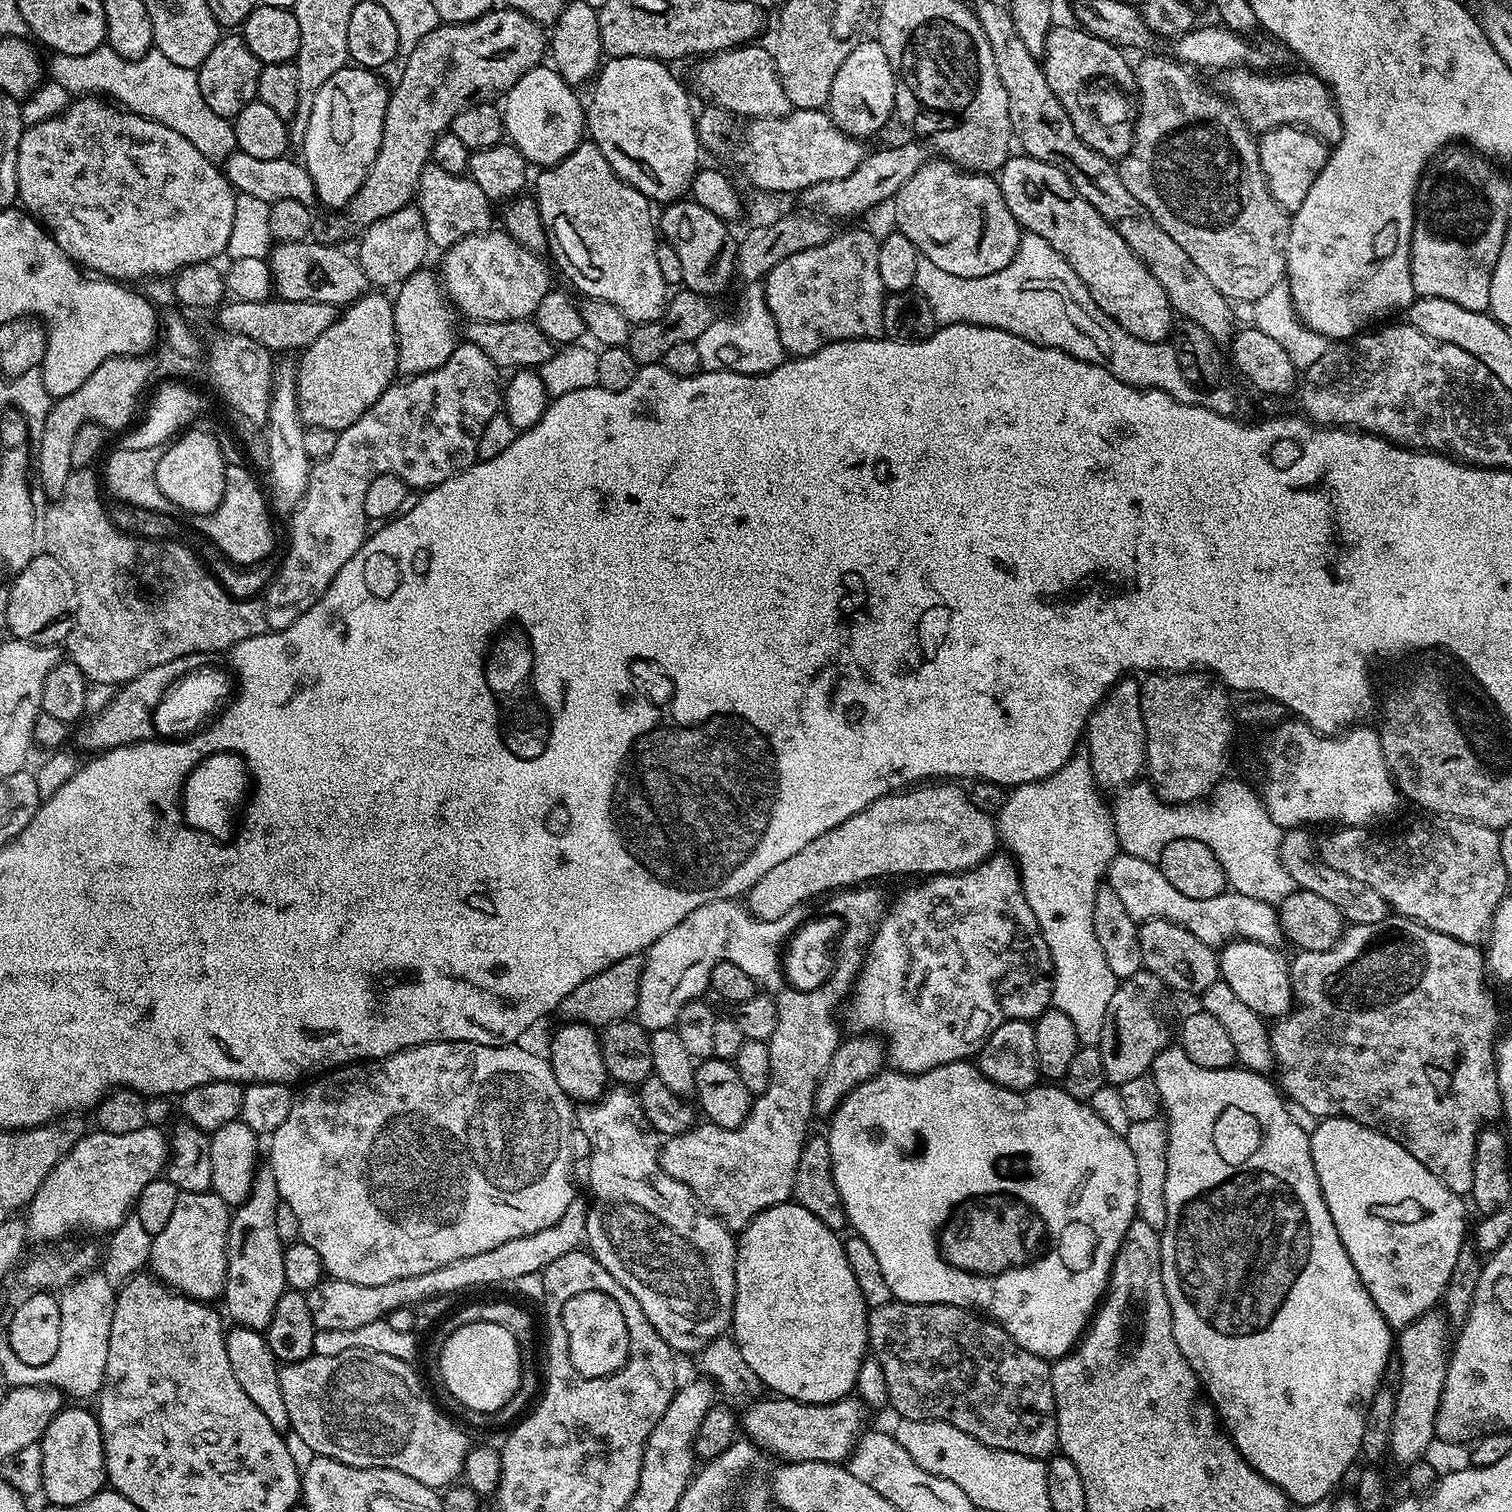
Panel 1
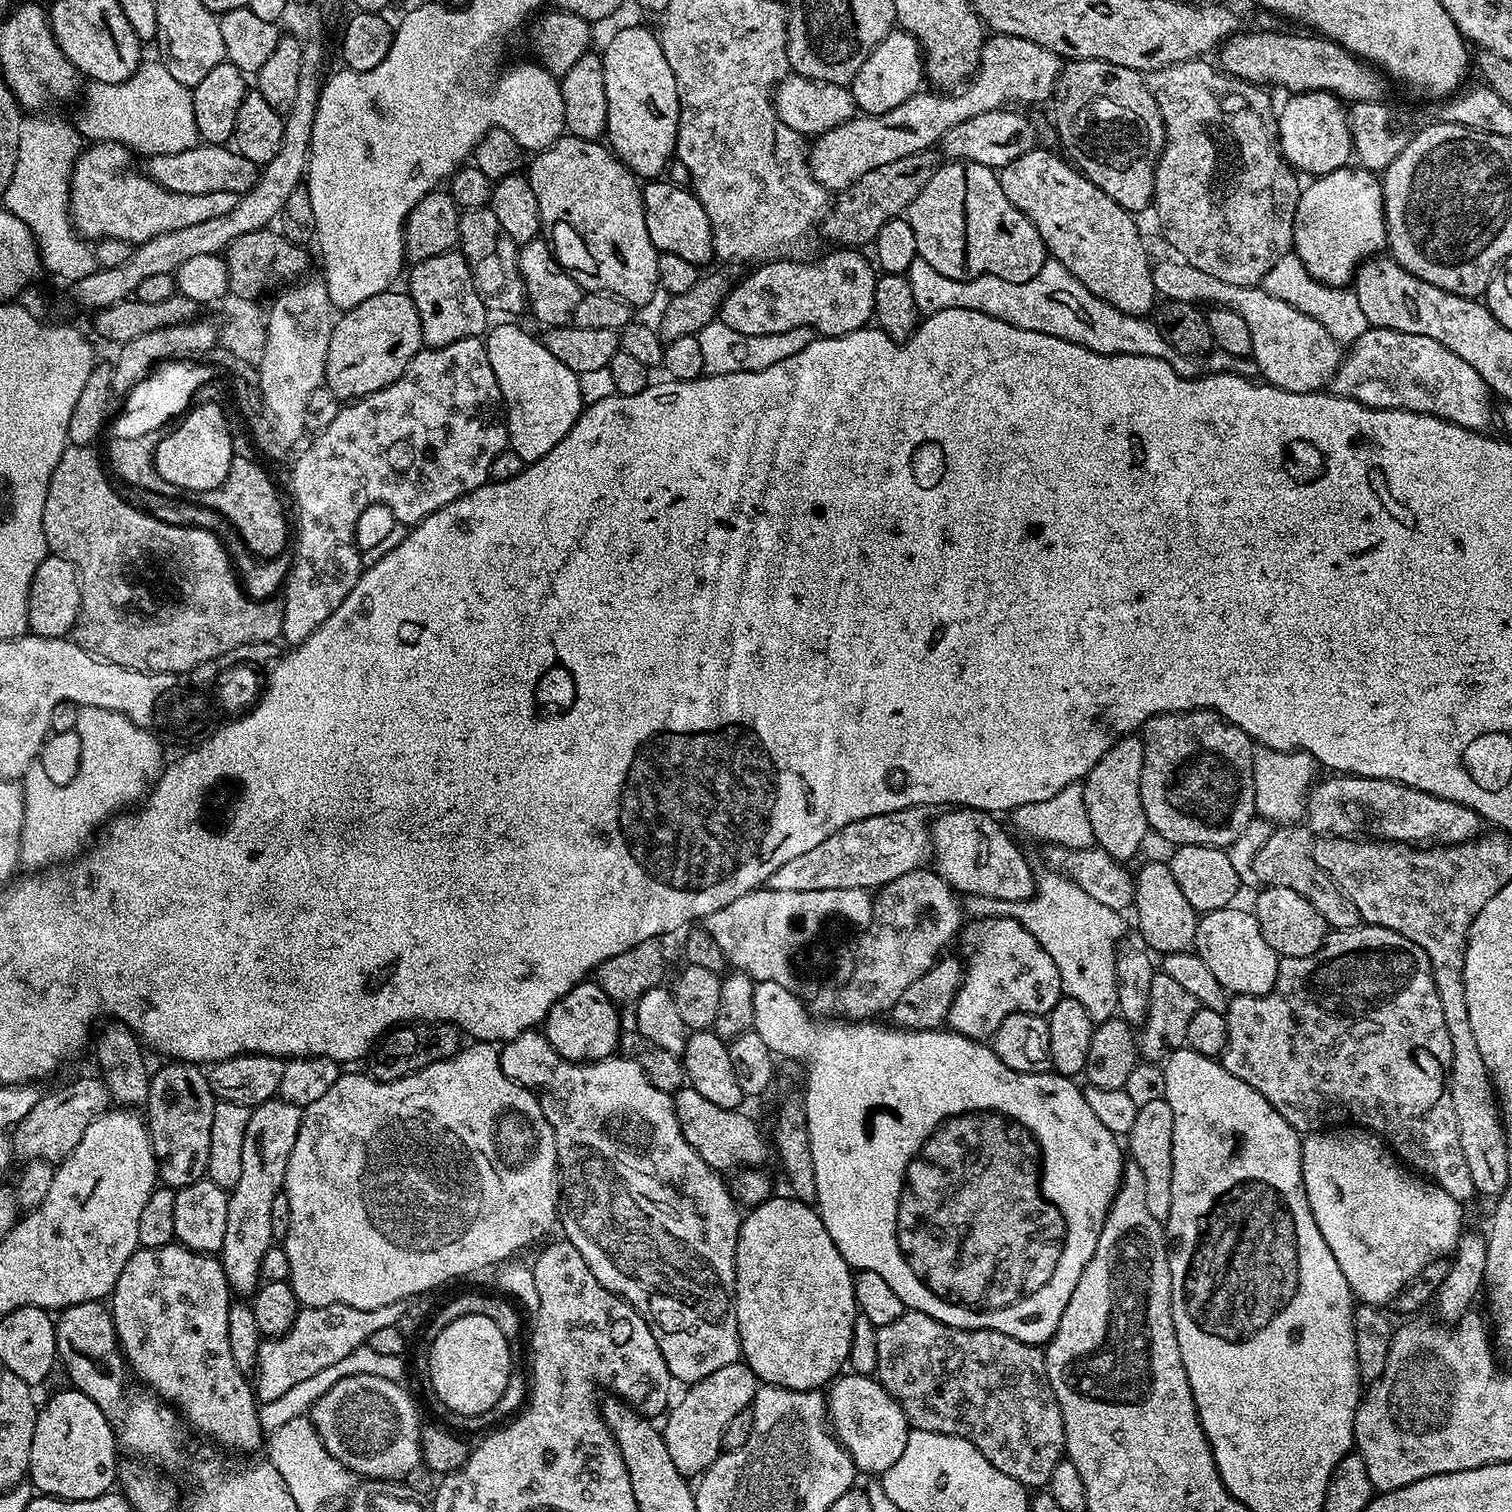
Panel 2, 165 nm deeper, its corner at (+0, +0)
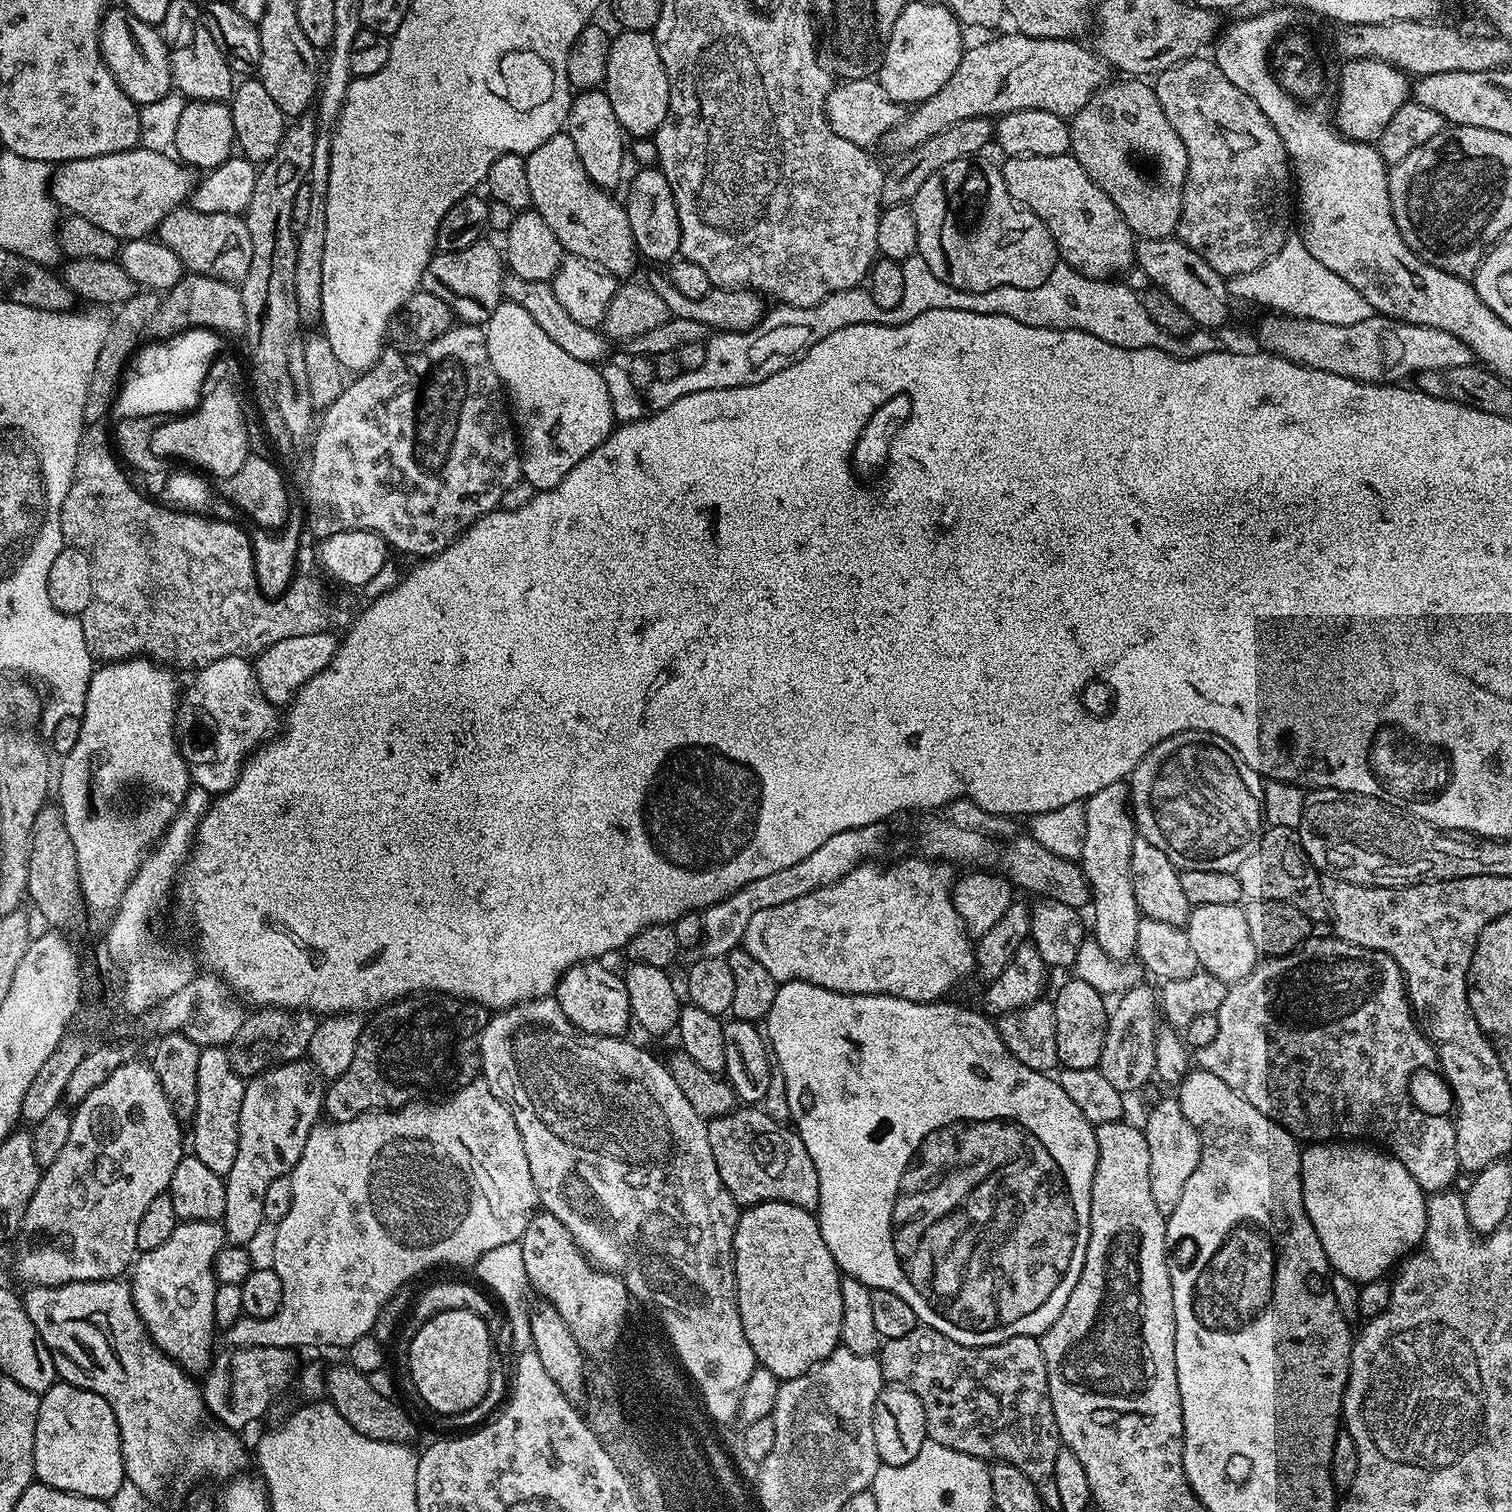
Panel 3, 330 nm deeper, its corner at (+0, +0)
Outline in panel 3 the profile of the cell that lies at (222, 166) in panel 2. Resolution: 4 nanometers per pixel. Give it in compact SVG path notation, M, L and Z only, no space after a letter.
M137 146L118 154L61 163L51 178L51 194L65 213L81 215L114 234L120 242L142 240L159 229L166 214L181 207L193 195L192 187L198 184L196 176L180 160Z

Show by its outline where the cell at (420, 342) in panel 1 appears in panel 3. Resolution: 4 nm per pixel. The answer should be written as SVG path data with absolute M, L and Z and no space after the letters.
M488 238L475 240L466 250L457 252L437 251L420 279L420 288L430 294L438 294L446 306L450 306L457 321L477 326L487 322L502 301L502 289L506 275L506 260L501 249Z

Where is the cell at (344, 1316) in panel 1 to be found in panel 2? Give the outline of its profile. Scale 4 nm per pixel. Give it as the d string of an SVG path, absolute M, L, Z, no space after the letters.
M403 1303L378 1306L378 1310L354 1310L354 1306L331 1304L317 1308L301 1307L294 1326L285 1336L265 1339L258 1350L254 1369L254 1391L260 1404L282 1397L298 1382L312 1378L324 1367L341 1362L356 1347L367 1345L368 1339L386 1326L396 1326L405 1311Z

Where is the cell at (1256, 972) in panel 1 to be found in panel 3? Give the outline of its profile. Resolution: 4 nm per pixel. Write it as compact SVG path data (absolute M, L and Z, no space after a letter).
M1240 904L1195 906L1188 919L1186 931L1200 968L1214 974L1214 978L1222 978L1224 984L1234 985L1255 970L1258 953L1254 941L1250 938L1246 914Z

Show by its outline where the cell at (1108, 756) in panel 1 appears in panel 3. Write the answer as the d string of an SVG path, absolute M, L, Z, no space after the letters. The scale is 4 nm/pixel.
M1119 780L1114 782L1110 786L1102 786L1102 790L1098 790L1098 794L1089 796L1084 804L1084 813L1086 814L1086 846L1082 846L1082 854L1078 857L1079 863L1084 870L1084 876L1088 880L1088 890L1090 893L1090 913L1092 912L1092 924L1090 920L1090 930L1094 933L1094 939L1096 943L1102 946L1102 950L1107 956L1111 956L1113 960L1119 962L1126 960L1136 955L1136 943L1138 942L1138 922L1142 919L1140 915L1140 907L1138 902L1134 898L1134 882L1132 881L1132 875L1130 874L1130 854L1134 850L1134 842L1138 838L1138 833L1134 823L1134 817L1130 807L1130 788L1125 781Z

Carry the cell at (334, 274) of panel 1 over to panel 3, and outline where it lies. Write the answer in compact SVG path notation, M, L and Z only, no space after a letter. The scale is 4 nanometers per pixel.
M181 206L166 214L158 229L158 239L178 254L189 273L213 276L239 286L250 270L250 230L243 215L202 214L190 206Z

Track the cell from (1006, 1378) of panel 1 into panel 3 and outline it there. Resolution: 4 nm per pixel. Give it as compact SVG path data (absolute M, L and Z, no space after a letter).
M918 1326L902 1338L883 1341L878 1359L888 1384L910 1390L918 1402L922 1402L922 1410L926 1410L929 1440L985 1462L1018 1466L1018 1470L1022 1470L1022 1474L1026 1474L1026 1478L1039 1488L1045 1505L1049 1509L1059 1509L1058 1490L1054 1486L1054 1458L1058 1458L1062 1445L1054 1406L1050 1402L1046 1358L1037 1337L1015 1336L997 1344L975 1348L962 1346L933 1328Z

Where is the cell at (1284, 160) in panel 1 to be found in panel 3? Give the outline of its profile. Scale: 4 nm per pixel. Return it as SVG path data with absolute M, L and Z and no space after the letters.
M1344 60L1340 68L1340 93L1334 96L1334 124L1346 140L1376 144L1390 118L1410 100L1410 77L1401 68L1381 60Z

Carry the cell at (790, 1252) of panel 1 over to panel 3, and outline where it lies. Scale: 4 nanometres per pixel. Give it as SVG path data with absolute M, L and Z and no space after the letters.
M766 1202L745 1207L741 1211L740 1221L736 1224L732 1258L736 1265L736 1301L742 1318L742 1330L746 1334L746 1342L750 1342L750 1350L754 1350L757 1365L770 1370L770 1374L774 1374L781 1382L806 1375L815 1364L821 1364L838 1347L842 1330L842 1290L840 1289L842 1273L836 1267L830 1250L826 1250L826 1242L822 1242L817 1217L811 1211L786 1202Z

